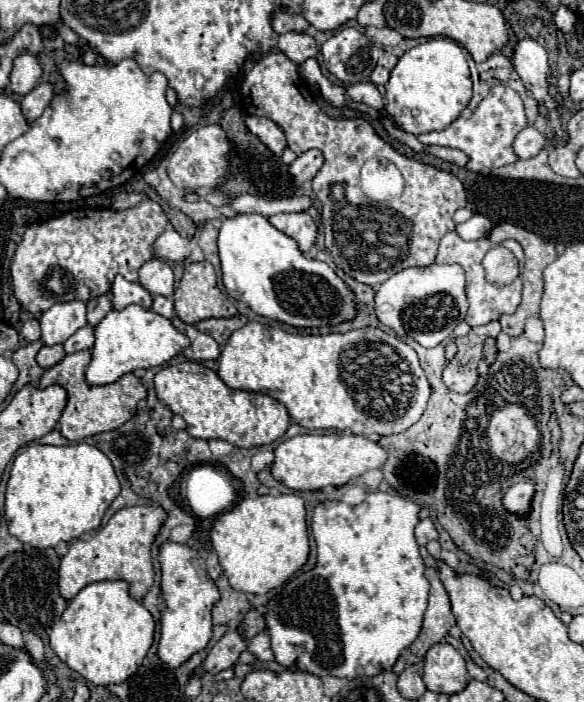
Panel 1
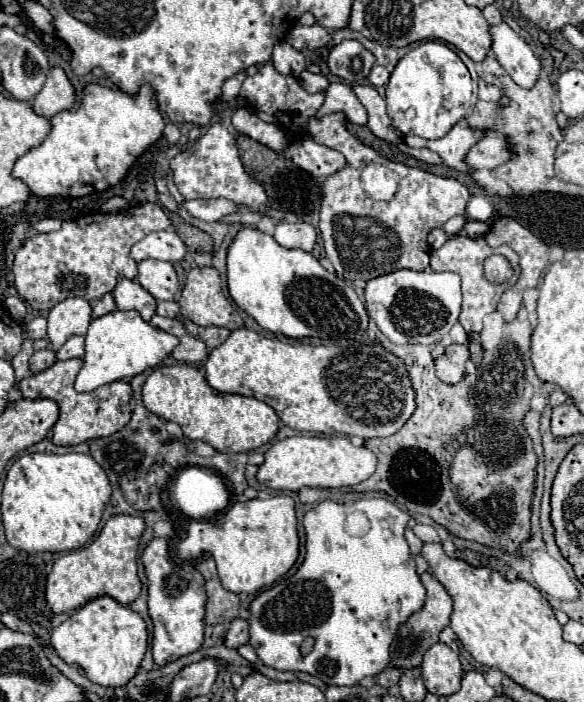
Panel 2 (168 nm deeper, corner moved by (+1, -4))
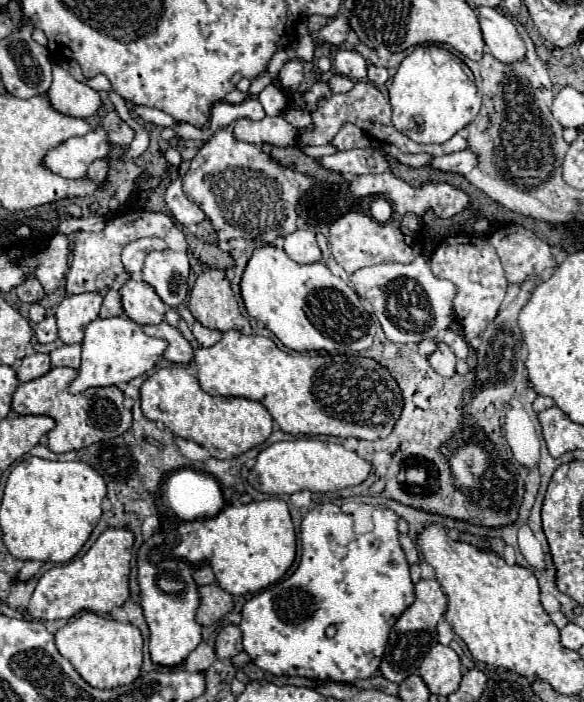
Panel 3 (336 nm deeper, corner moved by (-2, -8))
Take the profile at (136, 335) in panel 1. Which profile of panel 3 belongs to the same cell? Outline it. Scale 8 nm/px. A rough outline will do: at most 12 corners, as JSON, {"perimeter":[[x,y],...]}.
{"perimeter":[[127,316],[85,328],[71,394],[153,370],[167,340]]}

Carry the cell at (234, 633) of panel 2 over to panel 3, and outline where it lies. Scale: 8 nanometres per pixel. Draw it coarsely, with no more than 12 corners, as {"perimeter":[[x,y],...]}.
{"perimeter":[[235,624],[217,634],[219,660],[231,660],[243,650],[243,634]]}

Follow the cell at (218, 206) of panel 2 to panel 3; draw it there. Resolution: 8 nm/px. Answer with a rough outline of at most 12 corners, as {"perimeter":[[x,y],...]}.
{"perimeter":[[179,180],[165,192],[171,214],[195,226],[207,214],[183,194]]}

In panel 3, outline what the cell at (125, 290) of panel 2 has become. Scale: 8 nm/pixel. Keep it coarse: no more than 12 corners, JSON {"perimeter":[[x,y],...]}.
{"perimeter":[[127,280],[119,290],[125,314],[141,326],[167,312],[147,282]]}

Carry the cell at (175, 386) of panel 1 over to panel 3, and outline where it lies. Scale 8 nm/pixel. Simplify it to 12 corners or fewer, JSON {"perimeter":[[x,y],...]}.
{"perimeter":[[181,366],[143,382],[145,418],[213,458],[263,444],[259,402],[209,396]]}

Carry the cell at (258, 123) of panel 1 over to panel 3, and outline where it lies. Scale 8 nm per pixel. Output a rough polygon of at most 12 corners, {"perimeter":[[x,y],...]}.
{"perimeter":[[283,116],[235,122],[235,138],[261,146],[299,146]]}

